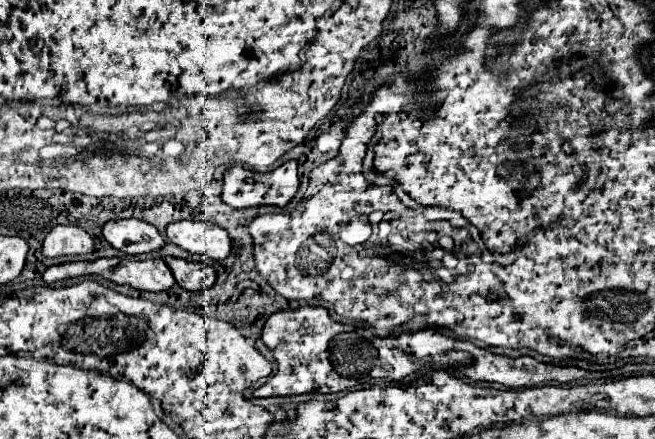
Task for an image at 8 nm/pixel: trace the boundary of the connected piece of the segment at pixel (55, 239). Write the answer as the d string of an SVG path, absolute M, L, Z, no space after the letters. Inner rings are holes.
M54 226L44 238L42 252L48 258L78 256L94 250L92 236L82 226Z

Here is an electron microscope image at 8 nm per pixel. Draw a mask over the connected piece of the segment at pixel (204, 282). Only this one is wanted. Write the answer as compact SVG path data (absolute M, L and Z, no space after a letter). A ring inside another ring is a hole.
M166 258L166 264L174 272L174 278L184 290L206 290L216 282L216 272L208 264L202 262L186 262L180 258Z

